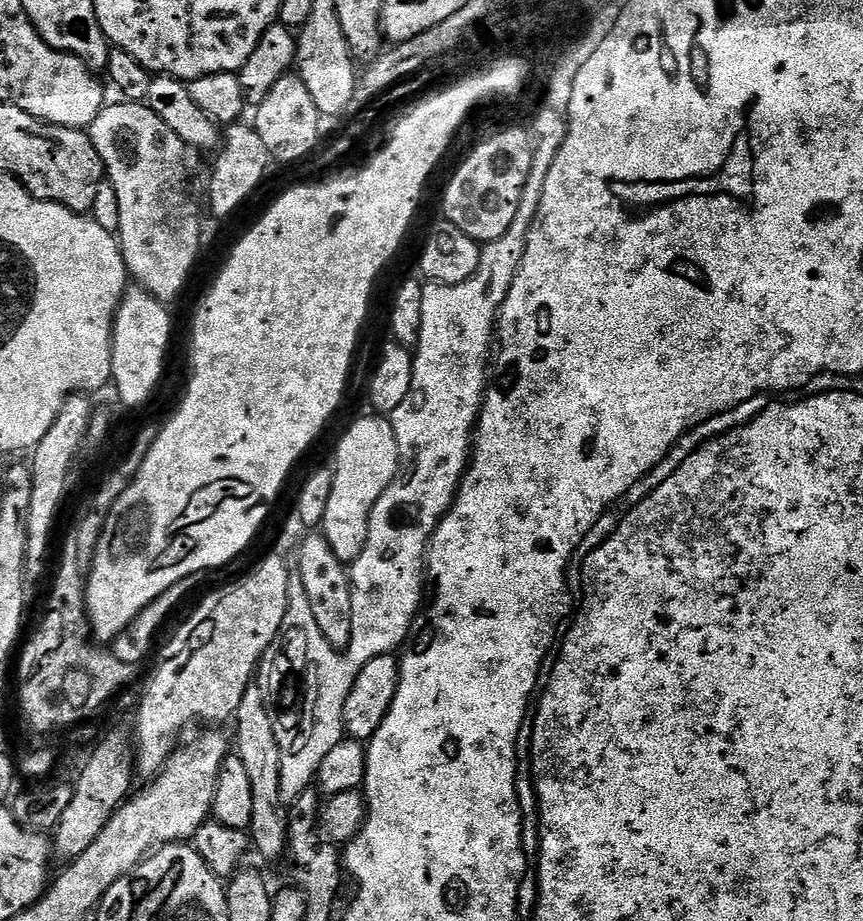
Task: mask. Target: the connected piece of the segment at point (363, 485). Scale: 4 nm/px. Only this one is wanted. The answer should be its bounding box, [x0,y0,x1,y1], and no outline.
[322,414,400,562]

